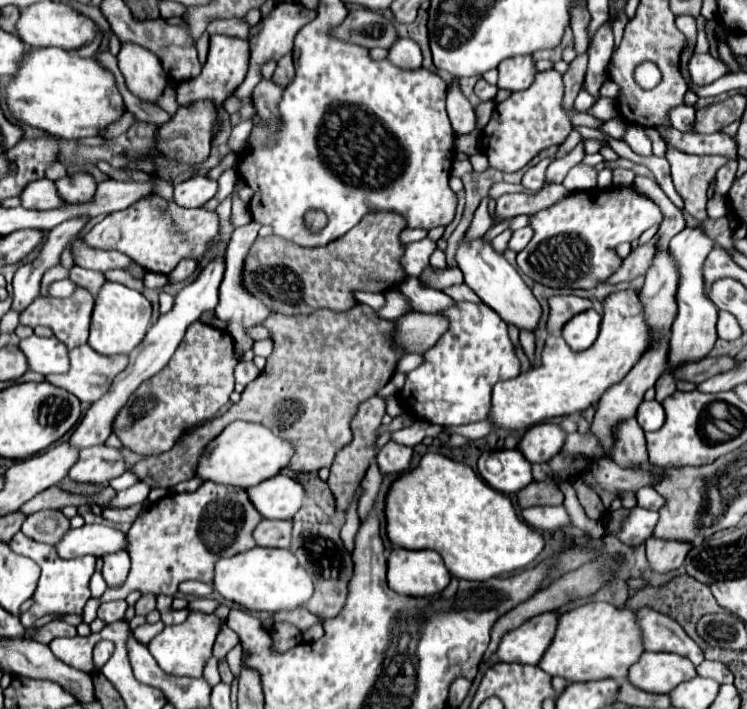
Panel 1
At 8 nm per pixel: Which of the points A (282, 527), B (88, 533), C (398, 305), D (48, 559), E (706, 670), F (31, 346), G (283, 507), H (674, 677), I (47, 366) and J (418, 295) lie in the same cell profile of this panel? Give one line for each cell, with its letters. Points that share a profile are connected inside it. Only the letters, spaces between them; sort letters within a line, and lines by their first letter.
A
B
C
D
E
F I
G
H
J

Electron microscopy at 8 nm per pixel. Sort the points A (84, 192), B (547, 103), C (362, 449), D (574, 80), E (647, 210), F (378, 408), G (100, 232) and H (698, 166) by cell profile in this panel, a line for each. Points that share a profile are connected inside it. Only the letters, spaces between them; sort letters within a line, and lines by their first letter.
A
B
C F
D
E
G
H

